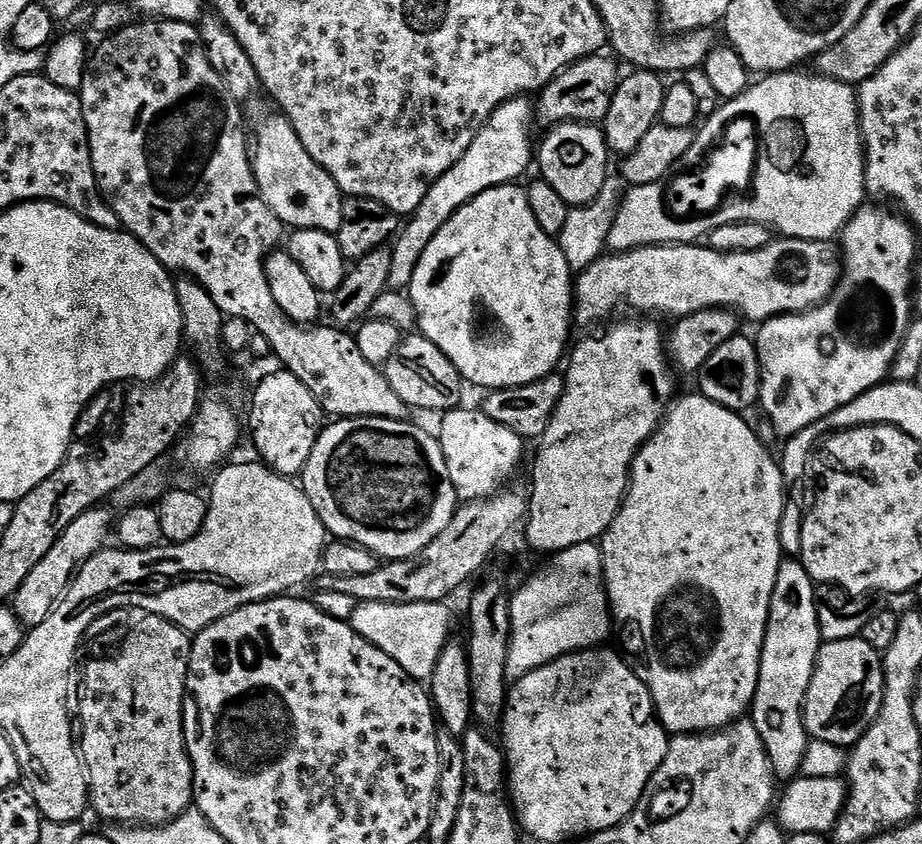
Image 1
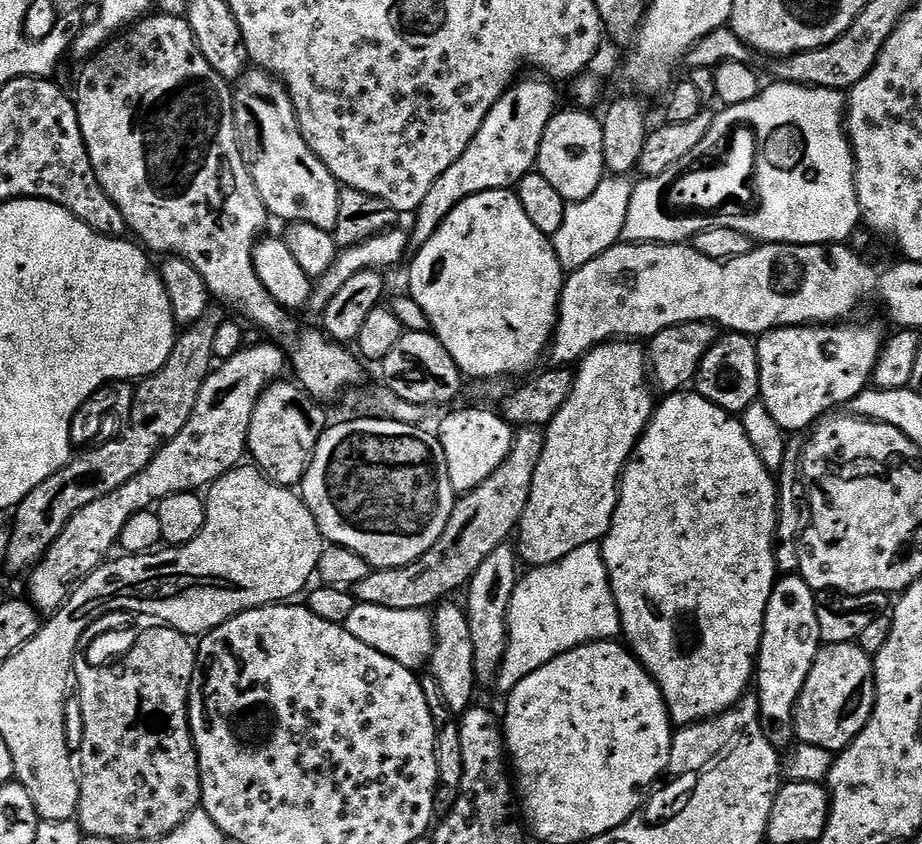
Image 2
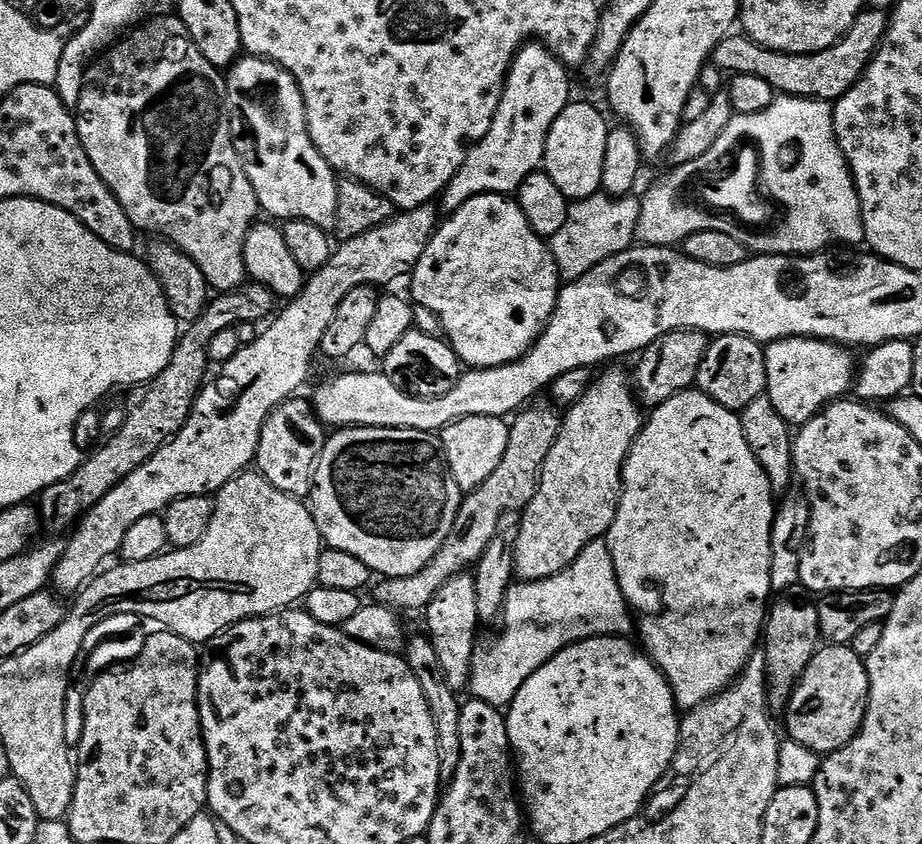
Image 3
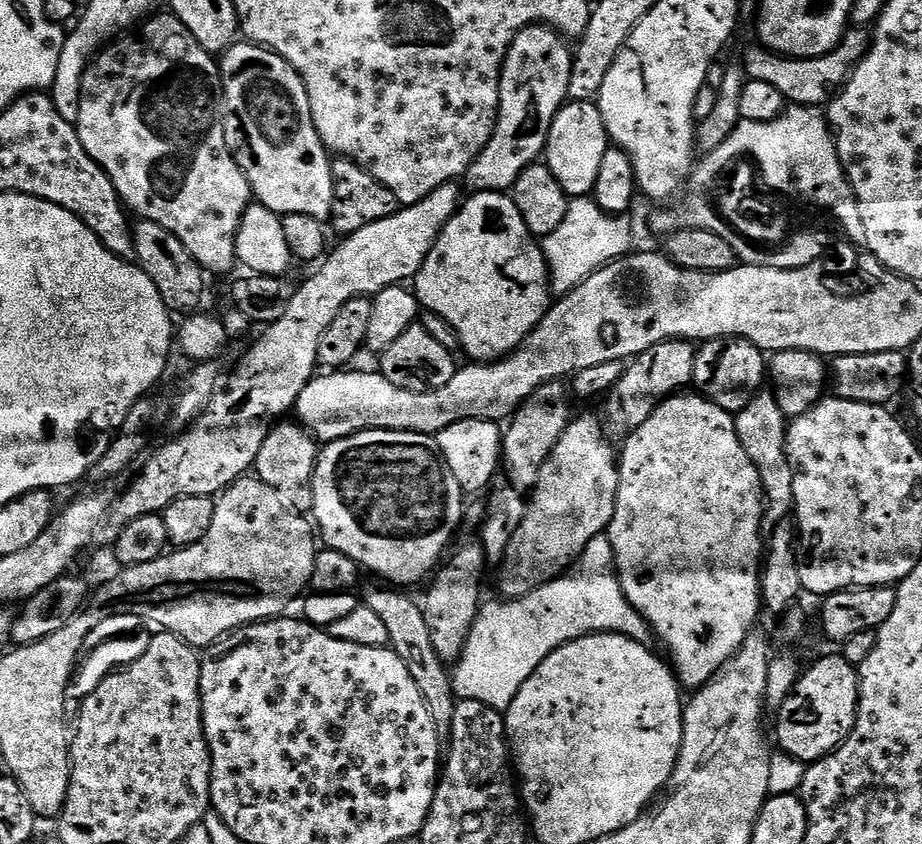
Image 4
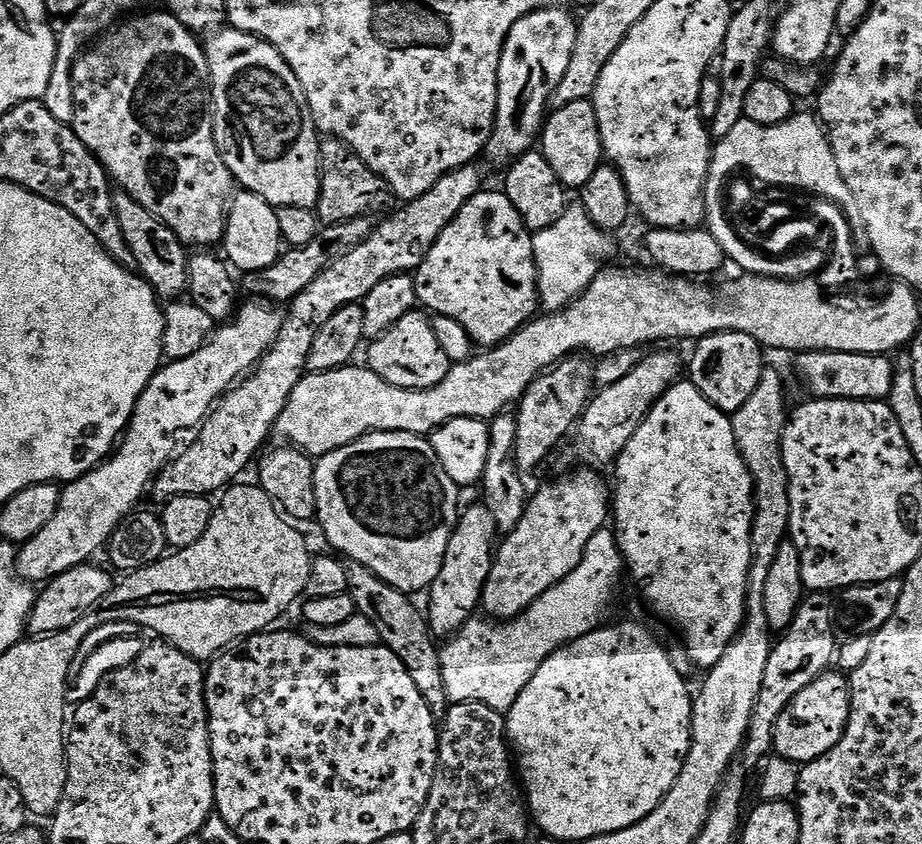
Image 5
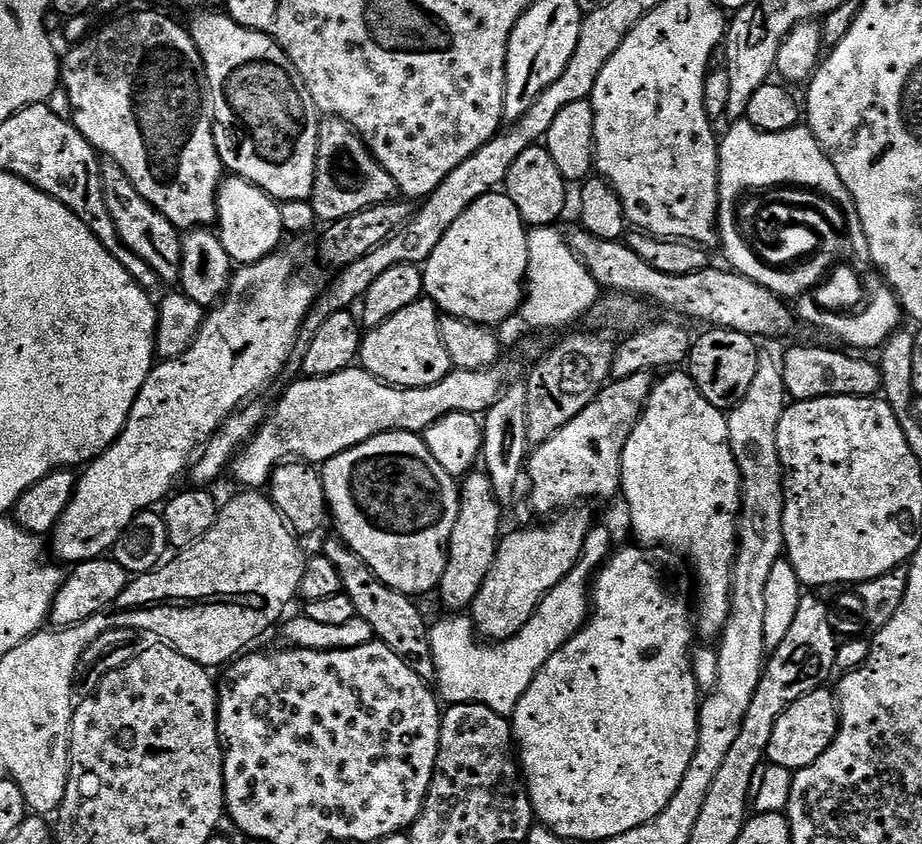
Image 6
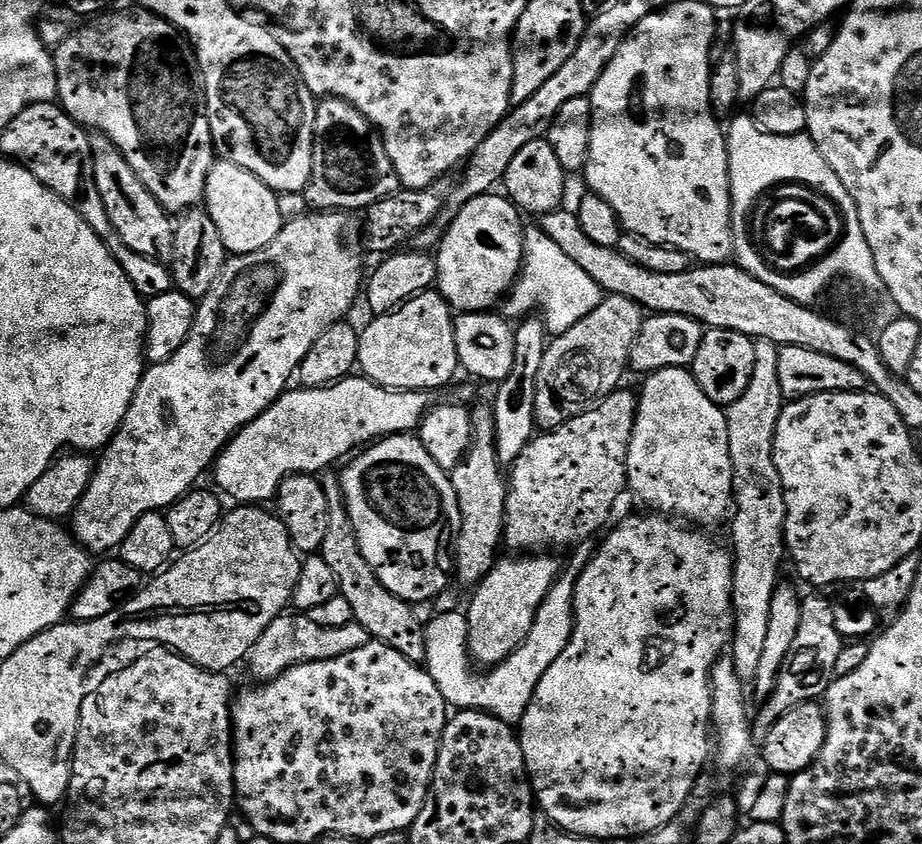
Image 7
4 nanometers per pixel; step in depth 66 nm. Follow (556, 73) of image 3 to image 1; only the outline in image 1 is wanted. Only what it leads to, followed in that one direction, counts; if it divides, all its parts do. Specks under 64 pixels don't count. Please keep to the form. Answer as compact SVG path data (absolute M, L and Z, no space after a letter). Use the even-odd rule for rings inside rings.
M517 98L515 100L507 100L506 103L502 105L498 110L494 110L492 117L484 124L484 129L480 131L474 138L474 142L470 146L470 150L466 150L466 154L462 154L462 158L453 166L450 170L446 170L446 174L442 174L442 178L438 178L430 186L430 190L426 194L426 198L422 198L422 206L418 206L418 210L414 213L411 213L410 219L412 220L403 225L402 231L397 235L394 243L391 245L392 250L392 261L390 262L390 278L388 279L388 287L392 290L404 290L407 289L408 285L411 284L412 279L414 278L414 270L418 266L418 262L422 258L422 254L426 250L426 246L430 246L430 242L434 238L434 234L438 234L438 230L442 230L442 226L446 226L446 222L455 212L457 212L463 204L469 204L474 197L478 194L482 194L486 190L491 188L497 188L503 184L511 184L513 182L519 181L519 176L527 170L528 167L533 167L534 164L534 140L532 144L532 120L534 124L534 104L533 101L528 101L531 99L528 98Z

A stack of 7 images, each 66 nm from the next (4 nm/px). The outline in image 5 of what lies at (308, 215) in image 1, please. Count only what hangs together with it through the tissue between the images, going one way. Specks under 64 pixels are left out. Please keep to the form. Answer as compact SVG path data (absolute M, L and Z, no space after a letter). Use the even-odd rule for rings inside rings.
M231 26L209 35L206 40L206 51L208 54L208 69L212 75L211 109L213 111L212 129L214 130L214 142L222 154L222 162L226 162L226 166L232 172L233 181L235 181L243 191L258 194L265 202L271 204L275 209L289 208L290 206L315 209L318 198L320 197L321 137L316 131L316 123L310 114L310 106L306 102L306 94L302 90L302 82L298 82L294 70L290 70L290 66L284 61L282 54L278 54L278 50L274 50L274 46L270 46L264 40L250 35L249 32L239 32L237 28Z

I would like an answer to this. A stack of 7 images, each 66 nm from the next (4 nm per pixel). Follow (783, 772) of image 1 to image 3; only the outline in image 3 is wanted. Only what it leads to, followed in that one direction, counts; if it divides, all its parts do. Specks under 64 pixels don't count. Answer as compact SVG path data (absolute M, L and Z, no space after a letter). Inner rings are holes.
M784 594L780 600L768 609L766 623L762 633L762 651L768 659L768 694L769 709L787 709L788 699L792 697L792 690L799 682L800 676L806 670L812 655L816 653L822 637L818 626L818 610L813 601L803 600L797 594Z

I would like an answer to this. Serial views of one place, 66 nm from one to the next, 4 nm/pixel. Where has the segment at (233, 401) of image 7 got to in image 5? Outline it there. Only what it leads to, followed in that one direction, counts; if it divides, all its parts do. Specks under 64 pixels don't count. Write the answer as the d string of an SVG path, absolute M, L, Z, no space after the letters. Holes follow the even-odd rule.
M241 303L238 315L221 323L198 354L165 363L154 374L138 398L118 451L91 472L67 483L54 518L17 551L16 573L23 580L40 586L66 570L89 563L95 557L92 555L112 539L116 527L137 511L136 503L143 498L144 491L147 488L149 491L161 470L173 459L177 451L176 436L199 429L220 397L260 363L278 338L285 317L281 313L279 316L271 303L259 303Z

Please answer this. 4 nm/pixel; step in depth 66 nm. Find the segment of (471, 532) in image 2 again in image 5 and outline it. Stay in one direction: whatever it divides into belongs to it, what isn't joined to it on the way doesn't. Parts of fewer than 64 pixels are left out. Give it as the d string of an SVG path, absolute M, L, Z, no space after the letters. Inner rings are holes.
M573 354L536 377L536 381L524 392L514 412L518 426L516 464L521 473L528 474L531 468L538 467L563 442L564 435L567 432L569 435L575 429L593 395L594 364L584 354Z

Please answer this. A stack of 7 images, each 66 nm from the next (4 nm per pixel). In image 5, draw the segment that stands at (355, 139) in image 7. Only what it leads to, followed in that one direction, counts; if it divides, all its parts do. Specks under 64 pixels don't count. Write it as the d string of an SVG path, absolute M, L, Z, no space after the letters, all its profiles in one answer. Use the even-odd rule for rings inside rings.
M321 139L320 197L314 209L321 225L350 222L359 216L376 218L387 213L396 203L396 195L390 190L388 183L374 174L374 170L370 170L370 166L366 166L366 162L362 162L362 158L358 158L358 154L350 150L350 146L346 146L341 140Z

